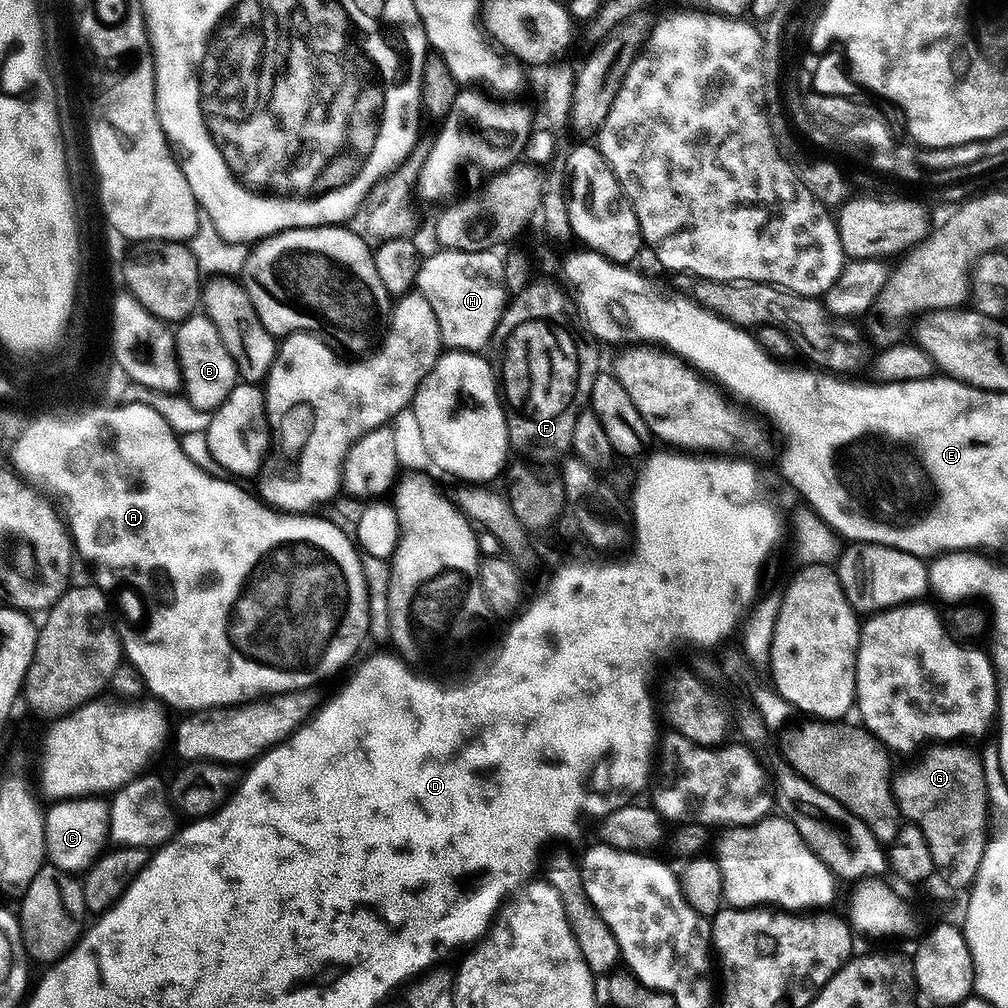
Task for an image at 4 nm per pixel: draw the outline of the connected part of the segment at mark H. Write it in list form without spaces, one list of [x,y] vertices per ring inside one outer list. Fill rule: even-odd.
[[[443,249],[436,251],[437,253],[432,255],[425,263],[424,261],[419,265],[417,269],[417,276],[416,276],[416,288],[417,291],[422,292],[426,297],[427,301],[430,302],[430,306],[433,307],[435,312],[435,317],[438,318],[439,328],[440,328],[440,336],[441,336],[441,343],[450,350],[453,351],[467,351],[467,352],[480,352],[483,351],[482,349],[488,342],[493,339],[495,335],[497,322],[503,316],[504,310],[508,304],[508,293],[506,291],[506,287],[504,286],[504,263],[503,257],[500,255],[498,256],[496,253],[497,251],[486,249],[482,252],[468,252],[472,250],[463,250],[463,249]]]

